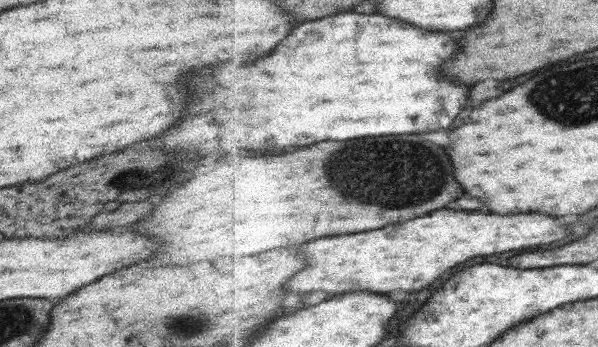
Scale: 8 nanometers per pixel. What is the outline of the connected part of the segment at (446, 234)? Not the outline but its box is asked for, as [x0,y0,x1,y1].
[288,209,570,297]

